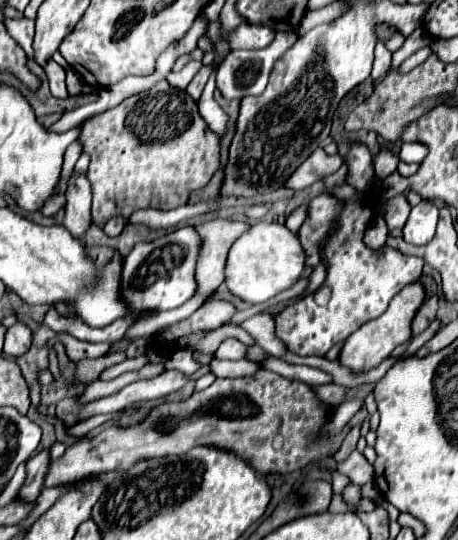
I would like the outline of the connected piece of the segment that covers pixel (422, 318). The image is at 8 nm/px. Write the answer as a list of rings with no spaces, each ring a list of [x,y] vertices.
[[[433,295],[433,297],[429,297],[429,299],[423,301],[423,305],[419,307],[419,311],[417,311],[417,315],[413,317],[413,323],[411,323],[413,335],[419,335],[421,331],[427,329],[427,325],[429,325],[429,323],[435,319],[435,315],[437,315],[437,307],[439,307],[439,297],[437,297],[437,295]]]

